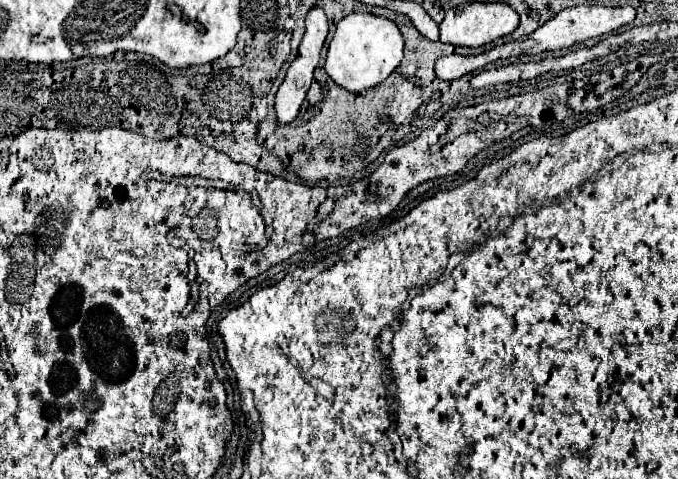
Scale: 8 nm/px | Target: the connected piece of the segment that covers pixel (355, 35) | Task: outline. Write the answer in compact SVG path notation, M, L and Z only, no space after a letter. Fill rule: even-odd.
M353 13L337 23L337 31L327 51L325 71L339 87L351 93L361 93L367 91L369 87L383 83L395 71L395 67L399 67L401 59L403 35L393 21L377 15Z

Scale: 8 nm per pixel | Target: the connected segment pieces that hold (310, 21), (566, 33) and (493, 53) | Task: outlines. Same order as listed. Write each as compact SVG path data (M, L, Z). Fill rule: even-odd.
M315 7L309 11L309 15L305 17L305 25L307 25L307 31L303 35L303 41L299 45L299 53L295 57L295 61L289 65L287 69L287 75L277 91L277 97L275 97L275 111L277 111L277 119L279 123L291 123L295 117L297 117L297 111L313 83L313 71L319 63L319 55L321 55L321 47L325 43L325 37L327 37L327 17L323 13L323 9Z
M577 5L577 7L569 7L559 11L555 17L551 17L545 25L541 25L539 29L535 29L531 35L527 35L525 39L513 41L513 43L505 43L505 45L515 45L515 53L523 53L521 45L527 45L529 49L525 53L543 53L543 51L553 51L553 49L563 49L563 47L571 47L575 43L605 35L605 33L613 33L619 27L631 23L635 19L635 9L633 7L601 7L601 5Z
M503 45L493 47L481 55L473 55L473 57L463 57L463 55L449 55L449 57L441 57L435 63L435 75L441 81L453 81L463 77L465 73L475 73L479 69L483 69L485 65L493 63L495 59L503 59L509 53L503 53Z

